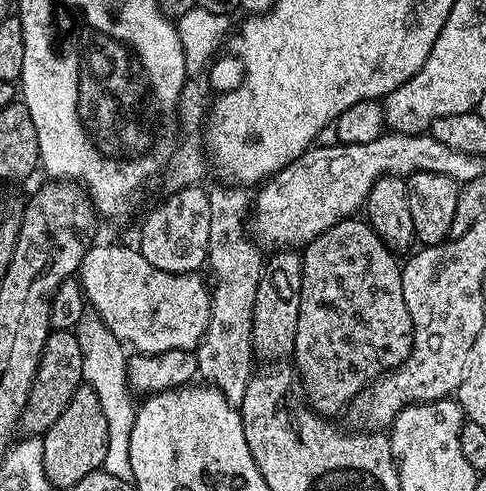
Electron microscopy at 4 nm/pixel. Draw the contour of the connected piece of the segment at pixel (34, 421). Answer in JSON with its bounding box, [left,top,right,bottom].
[20,331,83,436]

